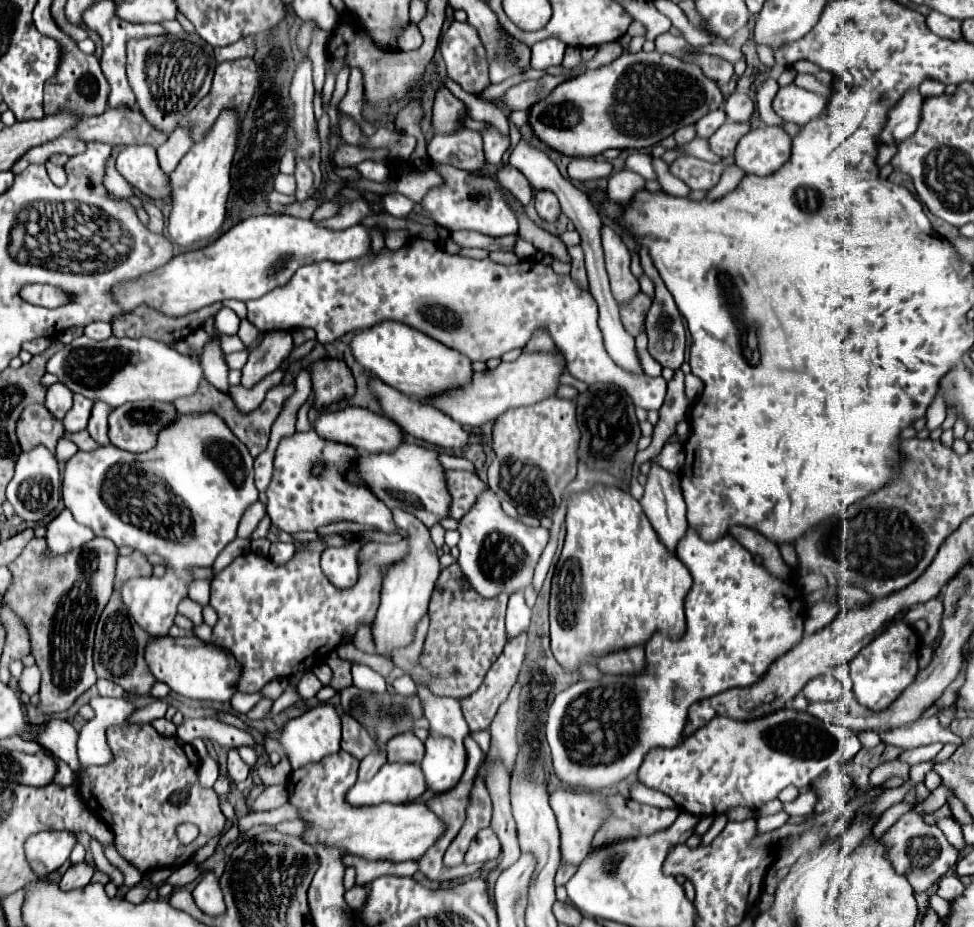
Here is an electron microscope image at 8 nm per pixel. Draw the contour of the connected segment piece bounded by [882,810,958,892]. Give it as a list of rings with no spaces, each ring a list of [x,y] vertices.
[[[914,810],[904,814],[894,826],[890,826],[882,836],[882,842],[888,846],[888,858],[894,870],[904,874],[916,892],[924,892],[932,884],[936,884],[958,860],[958,850],[948,844],[942,830],[938,826],[924,824],[922,816]]]

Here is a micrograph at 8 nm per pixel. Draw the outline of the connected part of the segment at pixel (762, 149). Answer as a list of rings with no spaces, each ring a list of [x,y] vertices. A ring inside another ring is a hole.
[[[780,126],[750,130],[736,146],[736,166],[746,174],[774,174],[790,158],[792,138]]]

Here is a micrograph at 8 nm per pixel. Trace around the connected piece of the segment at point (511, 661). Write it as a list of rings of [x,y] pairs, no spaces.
[[[526,632],[518,634],[516,638],[512,638],[510,642],[506,642],[504,646],[504,652],[498,656],[498,660],[492,664],[492,668],[488,670],[482,686],[472,692],[470,696],[466,698],[458,698],[460,702],[460,708],[462,708],[462,714],[470,726],[470,732],[478,732],[478,730],[488,730],[488,726],[492,724],[492,718],[496,716],[496,710],[498,706],[508,698],[512,686],[516,684],[516,678],[518,678],[518,672],[522,668],[522,662],[524,662],[524,652],[526,652]]]

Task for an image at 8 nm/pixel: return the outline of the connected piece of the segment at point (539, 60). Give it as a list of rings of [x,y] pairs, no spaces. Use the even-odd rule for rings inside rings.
[[[556,38],[536,42],[532,46],[532,68],[534,70],[546,70],[550,66],[562,64],[564,50],[566,50],[566,44],[556,40]]]

